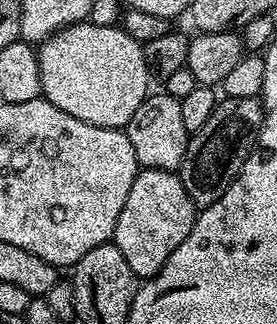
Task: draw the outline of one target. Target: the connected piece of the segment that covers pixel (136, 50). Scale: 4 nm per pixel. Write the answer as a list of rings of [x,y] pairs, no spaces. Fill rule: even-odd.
[[[85,21],[63,27],[39,44],[36,64],[40,70],[43,98],[62,109],[62,113],[70,113],[70,117],[86,121],[86,125],[127,128],[130,117],[134,117],[138,110],[138,105],[142,105],[142,101],[150,94],[150,72],[144,60],[144,48],[138,41],[134,41],[134,37],[127,35],[120,25],[107,27]]]

